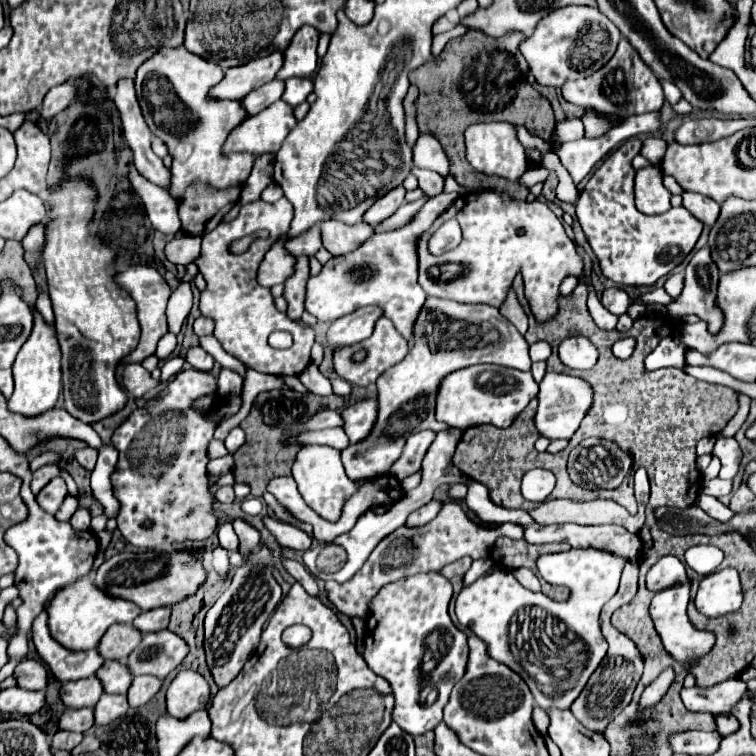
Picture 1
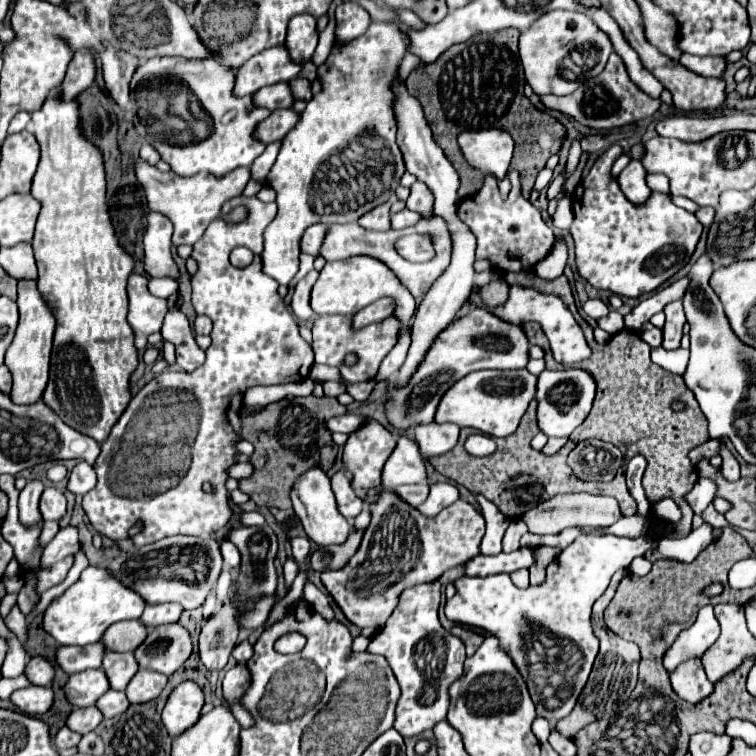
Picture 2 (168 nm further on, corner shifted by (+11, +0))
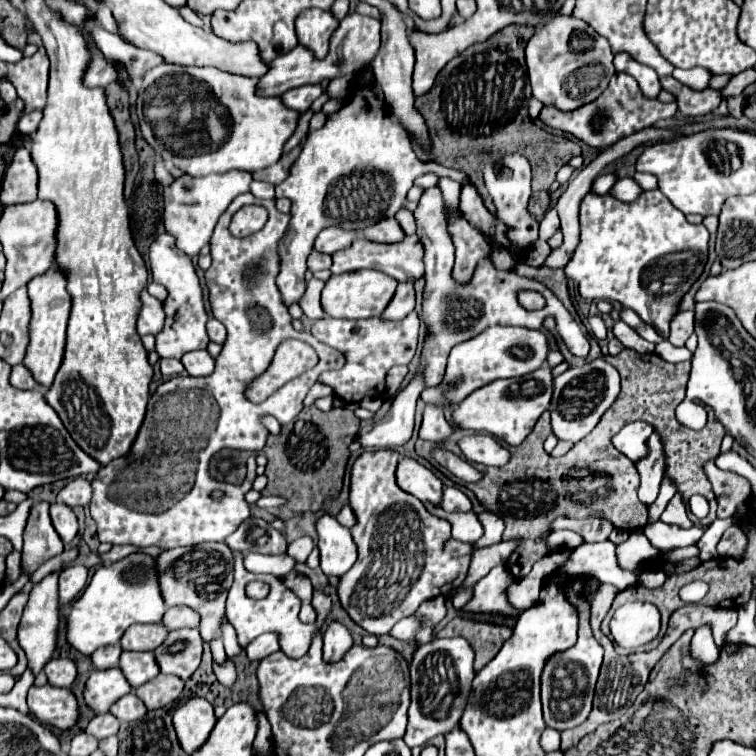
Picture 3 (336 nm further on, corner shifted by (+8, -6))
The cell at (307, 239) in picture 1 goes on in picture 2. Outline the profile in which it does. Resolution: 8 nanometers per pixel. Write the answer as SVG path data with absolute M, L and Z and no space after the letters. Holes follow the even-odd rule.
M314 224L314 226L310 226L306 232L304 232L304 236L302 236L302 252L306 252L306 254L312 254L312 256L318 256L318 252L320 252L320 244L324 242L324 236L326 236L326 232L328 232L328 224Z

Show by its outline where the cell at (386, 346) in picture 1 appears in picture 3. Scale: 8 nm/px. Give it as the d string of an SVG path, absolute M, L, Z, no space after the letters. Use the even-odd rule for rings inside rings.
M411 312L407 318L401 322L385 322L381 318L367 318L367 320L337 320L337 318L321 318L313 324L311 334L343 352L345 356L345 366L341 370L329 370L319 376L321 382L331 386L335 390L335 396L339 396L343 402L353 402L353 398L361 400L365 396L377 398L385 394L385 374L391 366L395 364L409 364L411 358L415 356L417 344L419 344L419 326L421 322L417 320L417 312ZM385 324L393 324L391 328Z

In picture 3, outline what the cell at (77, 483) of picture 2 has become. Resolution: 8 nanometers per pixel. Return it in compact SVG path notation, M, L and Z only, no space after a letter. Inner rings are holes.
M73 478L59 494L57 494L57 500L67 504L67 506L87 506L91 502L91 496L93 496L93 488L91 488L91 482L87 478Z

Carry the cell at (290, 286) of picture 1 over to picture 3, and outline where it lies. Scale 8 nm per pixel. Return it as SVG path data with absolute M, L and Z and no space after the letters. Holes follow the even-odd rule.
M315 252L309 256L307 260L307 268L309 272L317 272L317 270L325 270L331 266L331 256L329 254L321 254L321 252Z

